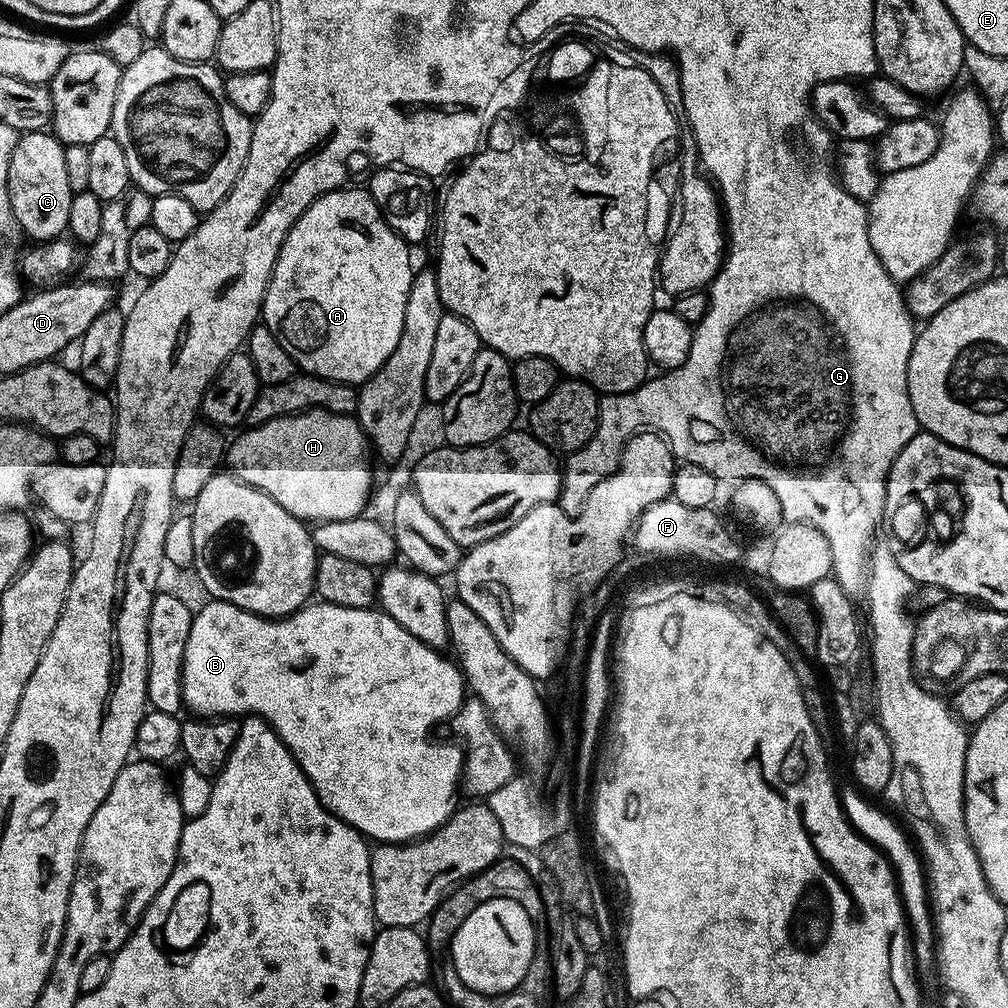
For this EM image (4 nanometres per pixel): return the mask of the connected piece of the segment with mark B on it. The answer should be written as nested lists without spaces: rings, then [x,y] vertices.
[[[224,600],[207,601],[201,612],[197,611],[192,618],[192,625],[190,626],[190,638],[186,638],[186,650],[184,651],[184,659],[180,662],[180,698],[185,709],[189,708],[189,713],[195,714],[200,718],[243,718],[247,715],[261,716],[266,723],[278,734],[278,738],[282,738],[282,742],[292,752],[292,756],[298,762],[298,766],[306,774],[306,778],[311,782],[313,790],[318,794],[318,798],[322,801],[325,808],[329,812],[333,812],[339,820],[344,820],[352,828],[357,828],[360,835],[372,842],[379,842],[382,844],[406,844],[409,840],[419,840],[422,836],[429,836],[436,828],[441,828],[445,822],[452,816],[458,807],[456,801],[456,792],[458,796],[458,781],[461,771],[464,766],[464,753],[459,747],[456,748],[452,744],[435,744],[428,735],[432,732],[432,727],[435,726],[439,720],[451,721],[455,717],[456,711],[460,709],[460,704],[466,698],[466,681],[463,672],[460,671],[455,659],[444,657],[443,651],[426,646],[426,642],[418,642],[418,638],[414,634],[410,634],[402,626],[398,626],[398,622],[394,622],[394,618],[387,616],[384,611],[377,610],[375,607],[371,608],[347,608],[346,606],[338,606],[337,604],[325,604],[323,602],[309,602],[298,611],[292,613],[290,616],[282,616],[279,618],[269,618],[267,616],[255,616],[253,612],[242,610],[238,606],[228,604]]]

